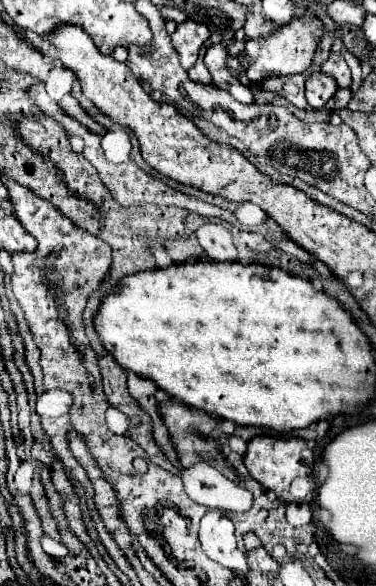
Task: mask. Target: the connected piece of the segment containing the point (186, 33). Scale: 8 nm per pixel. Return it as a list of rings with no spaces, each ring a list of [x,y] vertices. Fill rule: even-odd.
[[[184,21],[176,27],[176,31],[172,33],[172,45],[174,45],[174,49],[180,57],[180,65],[184,69],[194,67],[194,63],[200,55],[200,47],[208,37],[210,37],[210,31],[202,23]]]

